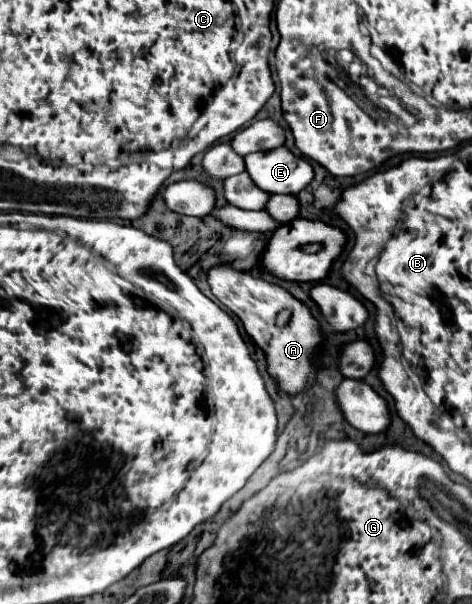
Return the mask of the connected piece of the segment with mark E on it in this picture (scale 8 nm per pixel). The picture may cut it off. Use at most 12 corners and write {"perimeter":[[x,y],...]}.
{"perimeter":[[285,145],[245,157],[269,193],[299,193],[313,181],[307,159]]}

